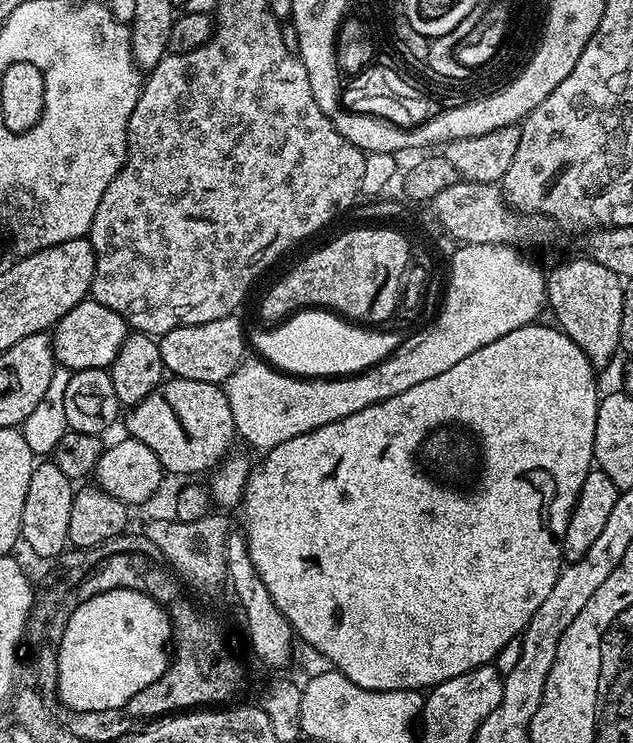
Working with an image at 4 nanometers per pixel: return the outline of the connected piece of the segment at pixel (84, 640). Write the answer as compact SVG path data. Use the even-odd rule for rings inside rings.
M115 588L114 590L106 590L86 602L76 604L73 609L73 612L68 616L68 621L64 624L64 633L59 633L58 636L59 648L56 652L56 695L59 703L64 703L69 713L92 710L114 710L115 708L127 709L129 707L130 698L134 698L134 694L138 691L145 691L146 686L150 686L150 682L158 682L158 678L162 678L162 674L168 668L170 663L170 645L174 640L172 635L172 623L168 617L168 611L160 601L154 599L152 596L146 595L146 593L139 588Z

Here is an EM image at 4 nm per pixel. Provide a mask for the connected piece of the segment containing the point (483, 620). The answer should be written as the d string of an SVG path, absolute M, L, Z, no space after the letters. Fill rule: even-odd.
M530 323L518 330L510 330L502 338L490 342L490 346L482 346L482 350L474 350L474 354L462 358L462 362L450 366L450 370L438 374L438 378L429 378L419 386L406 390L406 394L394 394L394 398L386 398L386 402L378 402L366 406L366 410L358 410L346 418L338 418L338 422L330 422L326 426L318 426L318 430L310 430L306 434L298 434L298 438L290 438L290 442L282 442L282 446L274 446L263 453L264 461L253 467L248 473L248 481L244 487L244 525L242 531L244 539L248 542L250 558L254 562L254 570L266 582L266 590L270 590L270 598L274 598L274 606L282 610L284 617L290 622L293 633L300 636L316 652L321 652L328 664L334 666L337 672L342 673L350 680L364 687L368 691L396 691L406 689L431 690L437 684L446 682L450 678L458 678L458 674L466 674L483 664L491 664L496 655L506 646L506 642L517 639L523 633L525 626L534 618L538 606L546 602L550 590L554 590L554 582L558 582L562 557L564 554L564 535L570 514L576 505L578 494L582 490L582 482L586 482L586 474L593 471L594 461L594 430L596 429L596 415L598 414L598 391L596 392L597 369L582 354L578 345L560 331L559 327L551 323Z

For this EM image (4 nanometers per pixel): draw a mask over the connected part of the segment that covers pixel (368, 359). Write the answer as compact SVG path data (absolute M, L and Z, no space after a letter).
M304 309L267 328L270 329L249 331L251 349L253 346L261 359L280 371L305 378L338 378L359 374L391 356L404 337L402 332L352 323L327 309Z

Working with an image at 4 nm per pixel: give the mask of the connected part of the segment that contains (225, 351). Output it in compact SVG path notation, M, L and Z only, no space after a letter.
M233 314L214 322L202 322L198 326L182 326L159 337L165 369L182 380L223 385L246 358L246 328L240 325L238 317Z

